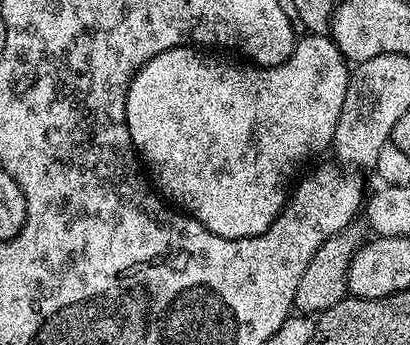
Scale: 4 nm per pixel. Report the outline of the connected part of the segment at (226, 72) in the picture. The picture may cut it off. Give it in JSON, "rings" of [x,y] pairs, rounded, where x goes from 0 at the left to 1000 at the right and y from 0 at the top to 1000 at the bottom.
{"rings":[[[749,99],[741,107],[741,116],[737,107],[722,125],[707,168],[663,197],[615,191],[602,180],[551,186],[549,177],[524,165],[532,159],[507,157],[502,148],[459,133],[383,157],[383,168],[366,174],[320,232],[310,264],[310,362],[329,438],[363,501],[366,530],[376,536],[390,568],[405,574],[420,594],[434,597],[449,617],[473,626],[480,643],[490,643],[490,655],[500,655],[539,690],[607,690],[656,667],[656,655],[688,620],[690,594],[700,588],[705,548],[715,533],[710,475],[729,475],[737,464],[749,464],[756,452],[793,438],[795,429],[800,438],[810,426],[822,377],[822,342],[832,342],[832,307],[841,296],[851,186],[837,171],[832,145],[805,101]]]}

